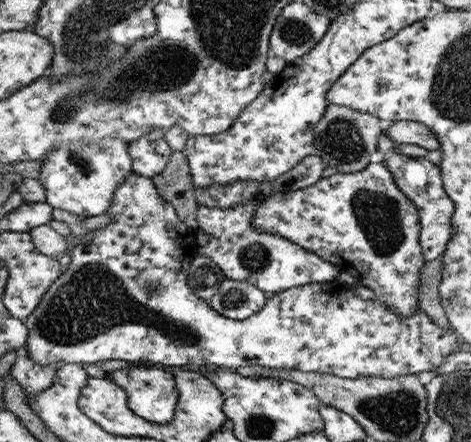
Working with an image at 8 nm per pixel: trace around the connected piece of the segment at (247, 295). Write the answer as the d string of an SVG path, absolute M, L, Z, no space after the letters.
M225 278L212 296L211 305L228 319L242 321L257 314L269 298L270 295L254 284Z

